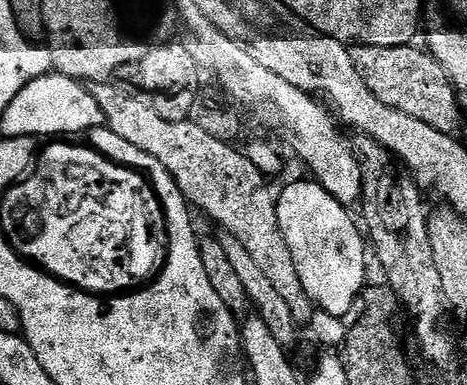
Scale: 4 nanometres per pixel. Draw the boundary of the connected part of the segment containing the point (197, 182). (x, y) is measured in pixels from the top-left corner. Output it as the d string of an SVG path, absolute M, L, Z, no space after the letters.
M125 89L129 91L117 91L114 95L100 96L101 108L105 114L105 123L115 133L119 133L119 137L123 137L123 141L128 141L131 145L137 146L139 149L143 149L143 153L151 153L151 157L155 157L155 161L159 161L159 165L163 165L163 169L167 169L167 173L171 173L171 177L177 182L177 187L180 189L182 195L185 197L186 203L197 207L205 215L210 215L215 222L218 223L218 228L221 231L231 233L231 237L235 237L236 240L243 245L243 249L247 249L247 253L251 253L251 258L259 264L259 269L263 269L264 275L271 280L271 285L278 291L283 297L283 301L287 301L287 305L291 305L291 317L295 317L295 321L298 325L308 325L313 316L315 310L315 304L307 297L307 289L303 289L303 281L299 281L299 269L295 269L295 257L291 257L291 249L287 249L287 241L283 241L283 233L279 229L279 217L277 216L277 195L275 191L269 188L270 180L262 174L259 169L255 169L255 165L251 165L248 154L244 150L236 151L238 148L231 143L224 143L219 141L216 137L211 137L204 129L199 129L199 125L195 125L192 121L186 121L181 119L168 119L165 115L160 115L157 112L157 107L152 103L150 96L145 93L138 93L133 89Z

